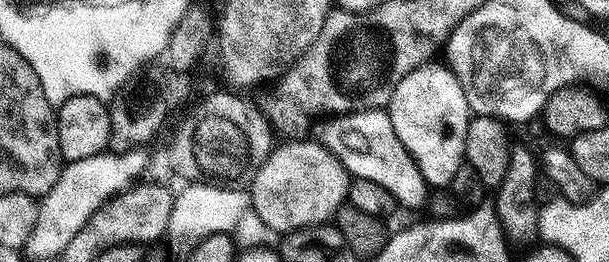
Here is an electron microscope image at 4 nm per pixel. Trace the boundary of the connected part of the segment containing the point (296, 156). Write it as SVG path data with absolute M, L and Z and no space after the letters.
M290 138L282 142L286 144L279 143L248 185L252 212L258 215L264 227L277 234L333 221L350 195L352 177L346 167L326 149L325 144L317 139L302 139L306 138Z

